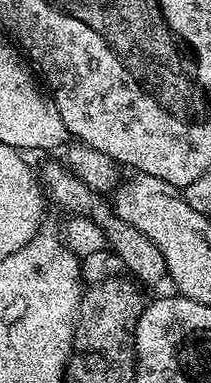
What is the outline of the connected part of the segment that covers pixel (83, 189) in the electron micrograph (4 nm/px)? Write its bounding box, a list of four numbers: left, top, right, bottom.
[39,162,166,285]

